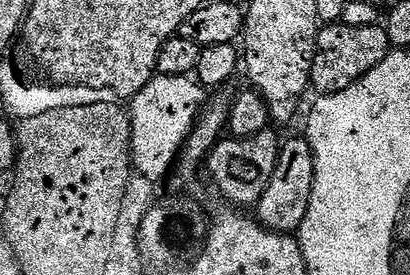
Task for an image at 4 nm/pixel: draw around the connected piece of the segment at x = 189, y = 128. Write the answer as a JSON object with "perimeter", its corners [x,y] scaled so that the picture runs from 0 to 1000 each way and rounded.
{"perimeter":[[[376,273],[368,298],[359,298],[359,313],[349,313],[349,327],[339,327],[339,342],[329,342],[312,400],[324,415],[324,498],[315,549],[320,556],[320,596],[334,625],[354,655],[393,655],[412,625],[412,607],[439,571],[444,538],[451,535],[451,513],[461,505],[461,491],[471,484],[471,462],[480,455],[480,429],[490,418],[502,389],[500,335],[485,309],[471,295],[468,273],[451,276],[398,276]]]}

